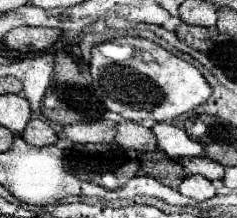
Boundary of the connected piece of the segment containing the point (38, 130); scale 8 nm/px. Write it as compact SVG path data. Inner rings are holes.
M34 118L34 120L30 120L30 124L24 128L22 140L28 142L28 144L34 144L34 146L48 146L48 144L56 144L58 134L56 134L56 130L54 130L46 120Z

